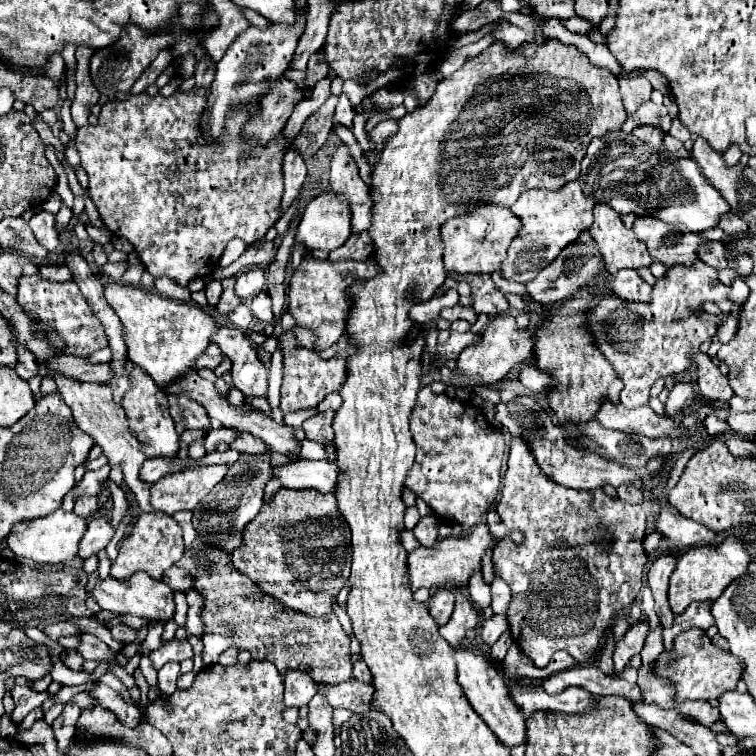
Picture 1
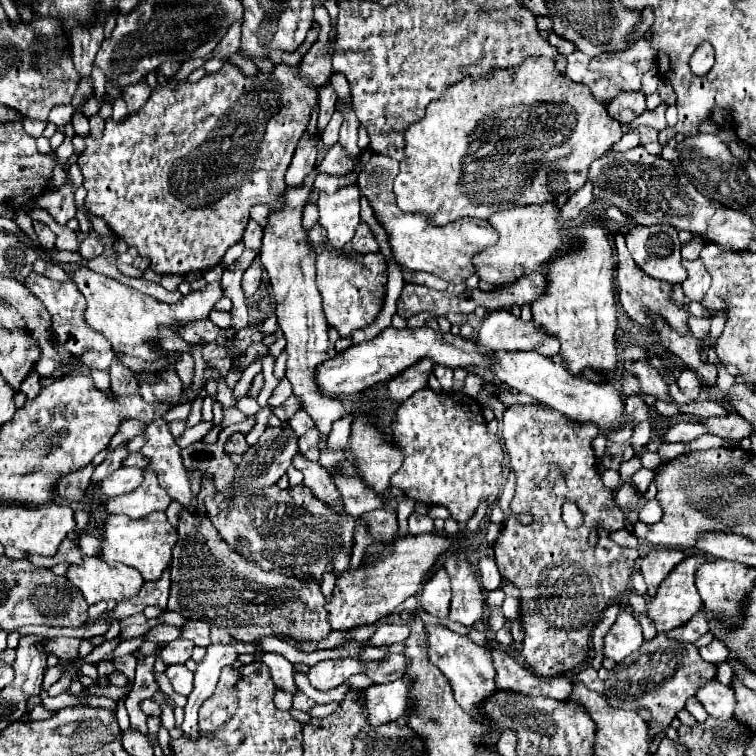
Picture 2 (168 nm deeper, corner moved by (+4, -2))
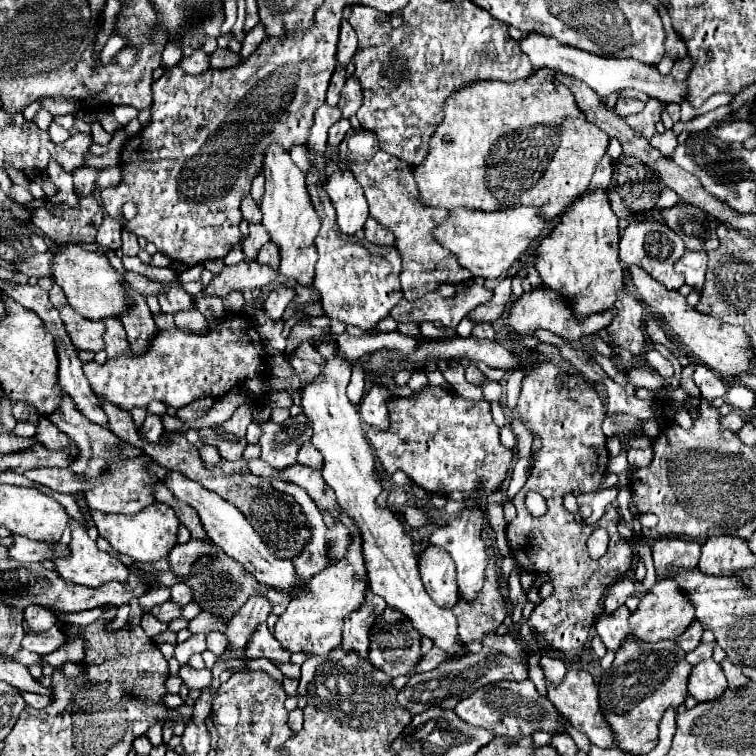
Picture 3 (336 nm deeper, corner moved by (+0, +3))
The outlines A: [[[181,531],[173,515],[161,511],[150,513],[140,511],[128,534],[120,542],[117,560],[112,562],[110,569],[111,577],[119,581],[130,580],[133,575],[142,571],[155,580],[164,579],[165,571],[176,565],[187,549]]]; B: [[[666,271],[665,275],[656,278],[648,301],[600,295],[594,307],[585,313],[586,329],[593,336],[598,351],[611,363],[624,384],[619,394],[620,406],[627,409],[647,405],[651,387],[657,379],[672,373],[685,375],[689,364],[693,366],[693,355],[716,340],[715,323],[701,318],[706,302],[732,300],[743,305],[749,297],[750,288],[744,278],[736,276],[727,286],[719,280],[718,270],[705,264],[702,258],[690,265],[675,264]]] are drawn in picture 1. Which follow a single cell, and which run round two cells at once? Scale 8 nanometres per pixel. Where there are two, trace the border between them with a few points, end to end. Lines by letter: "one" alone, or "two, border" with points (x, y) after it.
A: one
B: one

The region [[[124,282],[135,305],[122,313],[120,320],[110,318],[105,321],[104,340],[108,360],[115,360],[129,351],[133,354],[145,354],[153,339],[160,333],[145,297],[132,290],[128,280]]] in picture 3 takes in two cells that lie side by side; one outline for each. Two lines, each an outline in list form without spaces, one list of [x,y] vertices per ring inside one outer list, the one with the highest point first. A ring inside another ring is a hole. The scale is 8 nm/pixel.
[[[124,280],[124,282],[127,290],[133,296],[135,305],[129,311],[122,313],[120,321],[125,328],[130,351],[133,354],[145,354],[160,330],[154,321],[153,313],[149,310],[145,297],[132,290],[128,280]]]
[[[110,318],[105,321],[105,325],[105,351],[107,351],[108,360],[115,360],[116,357],[123,356],[130,351],[126,331],[120,320]]]

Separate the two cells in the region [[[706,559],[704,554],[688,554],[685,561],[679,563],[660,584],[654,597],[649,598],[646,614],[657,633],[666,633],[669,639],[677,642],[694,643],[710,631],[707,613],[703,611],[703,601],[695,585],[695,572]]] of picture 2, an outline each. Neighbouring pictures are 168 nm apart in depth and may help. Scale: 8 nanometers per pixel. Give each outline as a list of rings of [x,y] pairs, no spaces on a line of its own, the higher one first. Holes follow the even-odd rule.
[[[688,554],[685,561],[679,563],[660,584],[654,597],[649,598],[646,614],[653,621],[657,633],[669,633],[669,631],[685,625],[692,616],[704,609],[703,601],[701,601],[695,585],[695,572],[702,563],[706,562],[706,559],[704,554]]]
[[[702,610],[692,616],[691,620],[686,622],[685,625],[669,631],[666,635],[669,639],[676,640],[677,642],[694,643],[709,631],[707,613]]]

